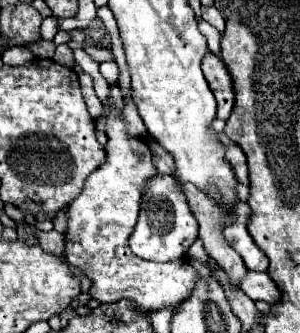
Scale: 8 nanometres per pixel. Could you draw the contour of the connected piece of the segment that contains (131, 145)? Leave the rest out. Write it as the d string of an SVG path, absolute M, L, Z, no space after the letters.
M122 114L108 116L106 136L108 160L86 178L82 194L68 206L64 256L90 278L90 296L98 302L118 302L126 298L144 314L162 308L176 310L192 294L198 280L198 272L190 264L190 258L158 264L134 256L128 246L128 236L138 218L144 184L148 176L156 174L150 150L144 142L126 134Z

